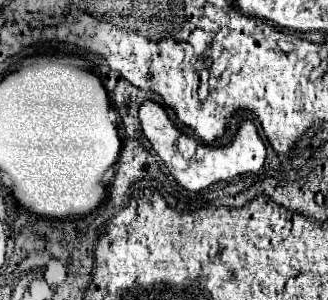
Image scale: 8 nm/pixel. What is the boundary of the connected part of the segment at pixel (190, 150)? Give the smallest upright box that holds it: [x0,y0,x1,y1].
[140,101,266,191]

